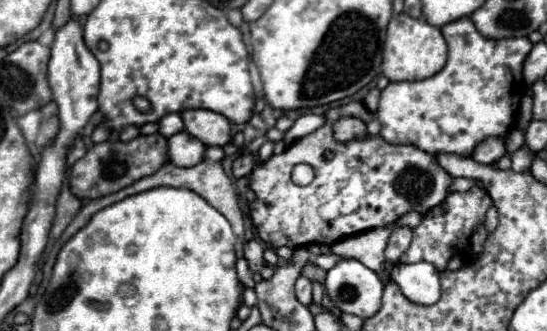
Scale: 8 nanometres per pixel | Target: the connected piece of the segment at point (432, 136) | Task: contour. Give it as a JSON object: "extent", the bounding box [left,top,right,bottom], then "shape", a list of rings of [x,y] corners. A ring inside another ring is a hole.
{"extent":[377,17,531,157],"shape":[[[469,17],[457,19],[441,27],[441,33],[449,45],[447,65],[433,77],[421,81],[389,83],[381,91],[381,101],[377,109],[377,119],[381,123],[381,137],[393,145],[415,145],[425,153],[455,153],[469,157],[473,149],[489,137],[507,137],[515,125],[521,99],[525,95],[523,81],[523,61],[531,51],[531,41],[527,37],[491,41],[479,35]]]}

